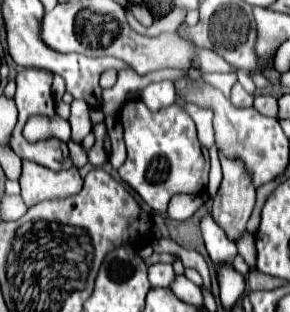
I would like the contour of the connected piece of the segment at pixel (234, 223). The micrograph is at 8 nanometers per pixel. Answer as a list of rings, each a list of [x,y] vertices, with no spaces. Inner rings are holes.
[[[220,154],[222,162],[222,184],[214,196],[212,216],[214,222],[226,232],[226,236],[236,242],[246,232],[246,222],[254,208],[256,190],[242,166],[242,162],[232,162]]]

